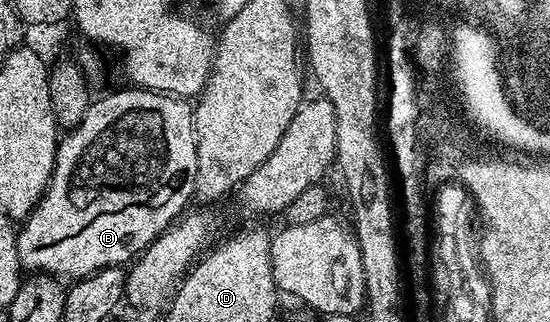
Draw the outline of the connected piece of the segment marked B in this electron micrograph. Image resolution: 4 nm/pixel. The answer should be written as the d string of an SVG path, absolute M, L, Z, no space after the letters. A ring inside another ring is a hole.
M123 88L97 101L95 98L86 115L82 115L82 123L59 138L48 189L32 214L23 218L24 226L19 226L16 235L18 259L29 274L79 279L106 267L127 266L189 208L198 175L193 106L183 97L156 93L153 89ZM175 189L177 206L164 205Z

